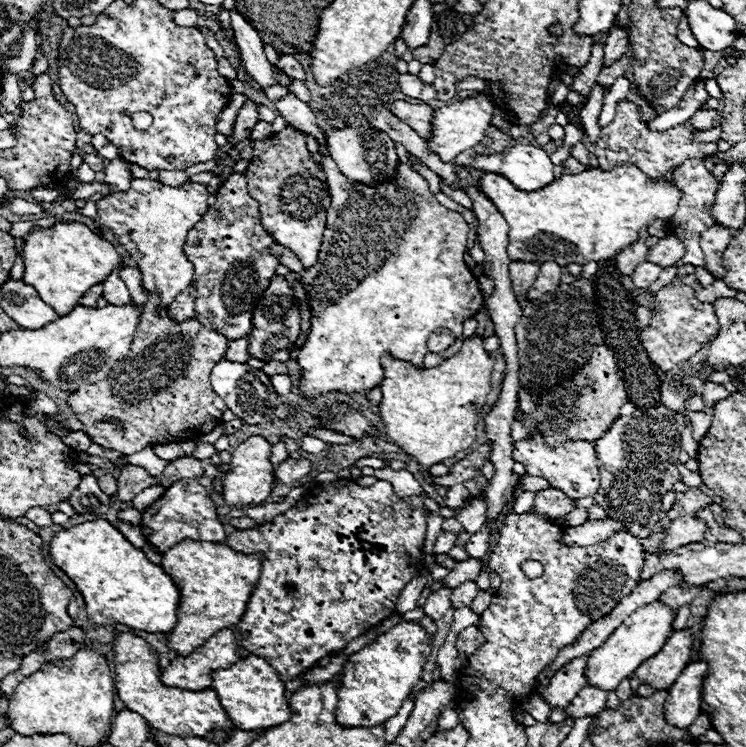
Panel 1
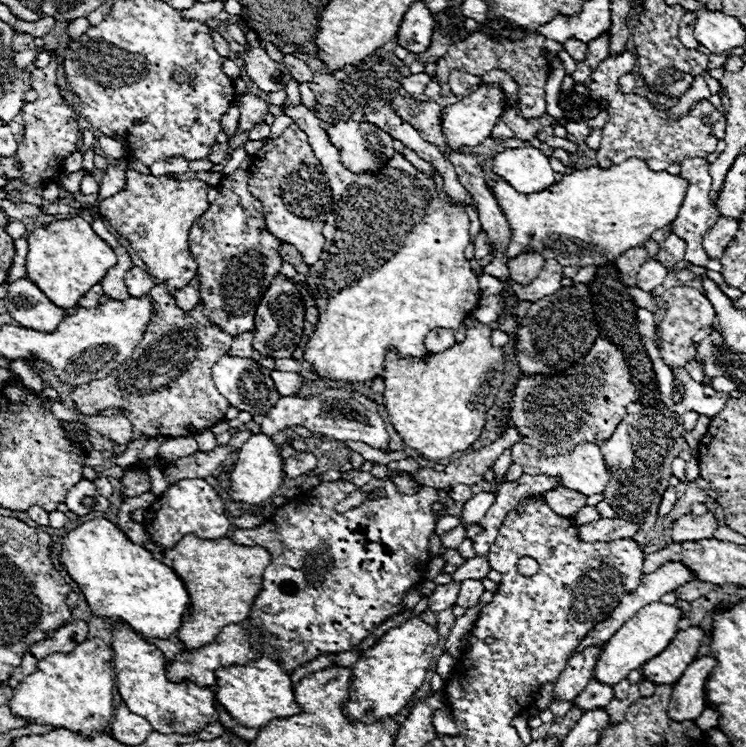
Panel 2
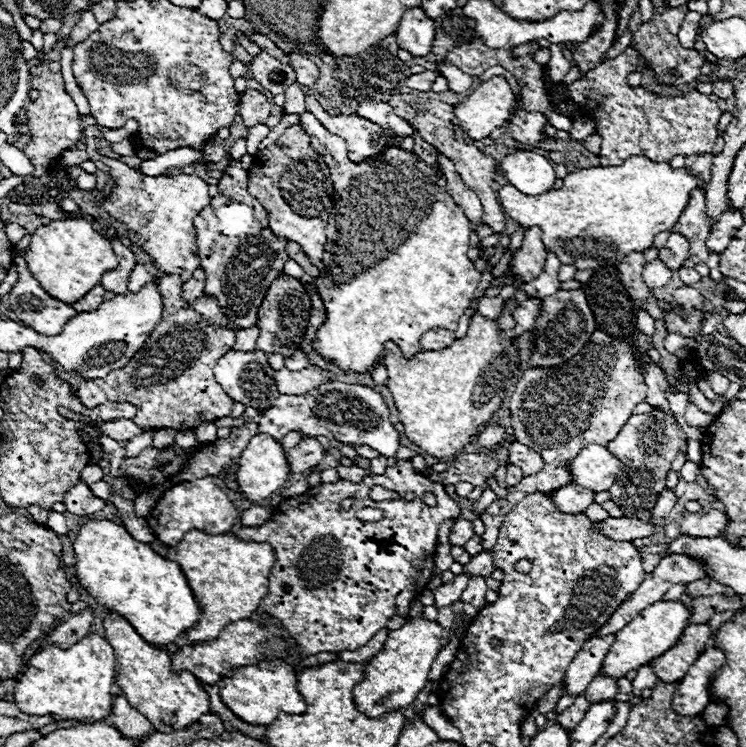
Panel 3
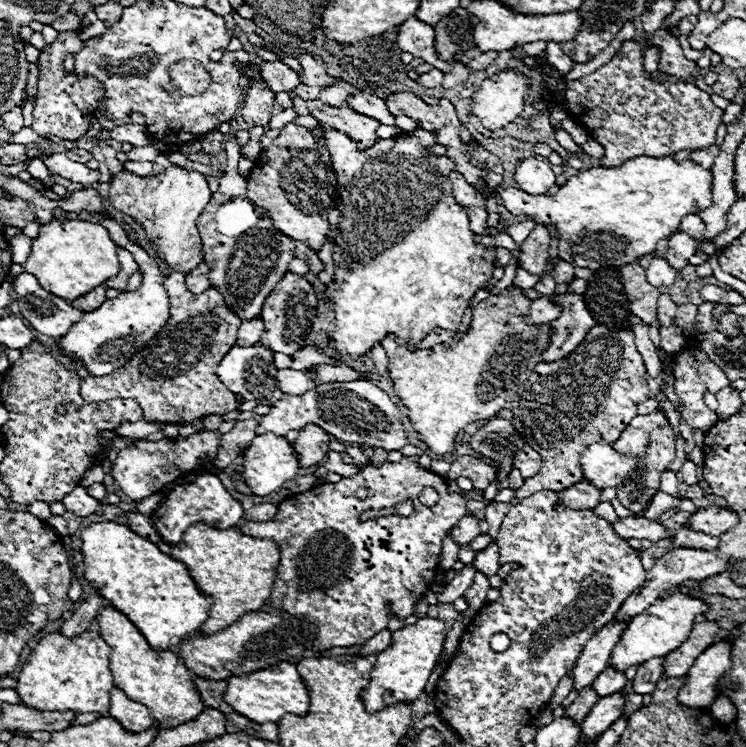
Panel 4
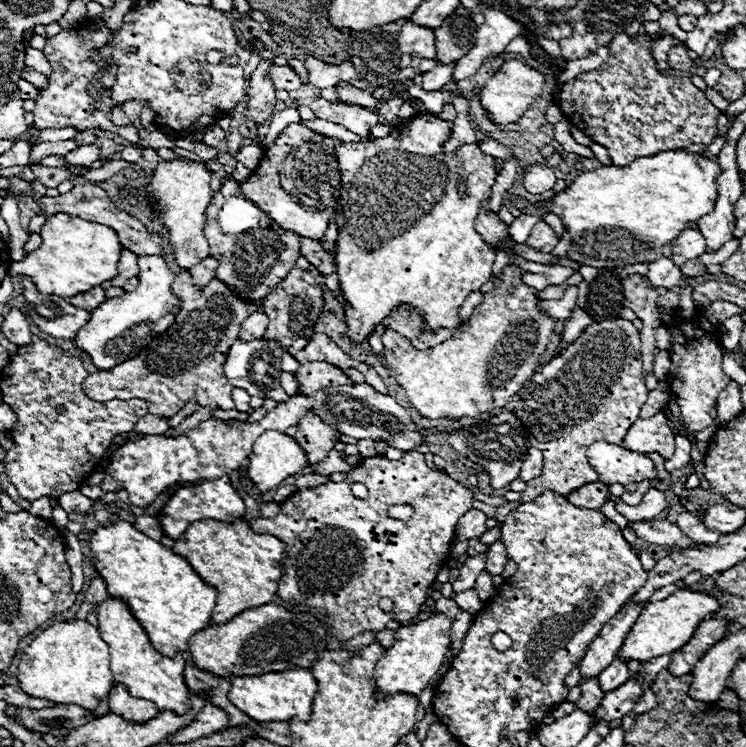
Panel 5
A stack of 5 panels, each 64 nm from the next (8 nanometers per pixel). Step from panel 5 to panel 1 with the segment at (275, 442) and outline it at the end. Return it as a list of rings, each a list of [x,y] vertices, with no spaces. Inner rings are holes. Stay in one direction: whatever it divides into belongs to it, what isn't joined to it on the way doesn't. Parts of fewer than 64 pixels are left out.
[[[250,436],[232,452],[232,462],[224,474],[224,502],[228,506],[248,506],[264,502],[274,488],[274,464],[270,462],[272,444],[264,436]]]

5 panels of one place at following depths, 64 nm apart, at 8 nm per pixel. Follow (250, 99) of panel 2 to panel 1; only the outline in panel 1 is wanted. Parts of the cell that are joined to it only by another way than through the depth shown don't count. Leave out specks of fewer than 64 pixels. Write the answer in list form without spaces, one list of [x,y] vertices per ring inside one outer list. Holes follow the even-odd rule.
[[[246,98],[244,106],[242,106],[240,112],[238,112],[236,124],[234,124],[234,136],[232,136],[232,142],[250,138],[250,130],[254,128],[254,124],[256,124],[258,120],[260,120],[260,116],[258,116],[258,104],[256,104],[254,100]]]

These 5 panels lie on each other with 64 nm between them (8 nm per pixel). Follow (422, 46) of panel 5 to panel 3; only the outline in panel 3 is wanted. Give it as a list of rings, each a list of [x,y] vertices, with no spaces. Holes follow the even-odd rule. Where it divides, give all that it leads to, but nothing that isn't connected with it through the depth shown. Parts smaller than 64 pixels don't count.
[[[412,8],[412,12],[406,12],[404,20],[400,20],[396,38],[402,50],[412,56],[426,56],[434,42],[434,22],[424,16],[422,8]],[[438,62],[436,64],[438,72],[450,80],[450,90],[454,92],[466,92],[472,86],[472,76],[464,74],[460,68],[448,64],[448,62]]]

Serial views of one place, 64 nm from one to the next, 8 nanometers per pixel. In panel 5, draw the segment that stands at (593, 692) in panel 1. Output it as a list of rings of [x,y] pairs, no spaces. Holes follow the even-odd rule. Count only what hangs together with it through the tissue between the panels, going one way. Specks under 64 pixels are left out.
[[[616,658],[600,676],[600,688],[604,692],[610,692],[610,690],[616,690],[620,684],[624,684],[624,680],[630,678],[630,672],[628,672],[628,664],[620,658]]]

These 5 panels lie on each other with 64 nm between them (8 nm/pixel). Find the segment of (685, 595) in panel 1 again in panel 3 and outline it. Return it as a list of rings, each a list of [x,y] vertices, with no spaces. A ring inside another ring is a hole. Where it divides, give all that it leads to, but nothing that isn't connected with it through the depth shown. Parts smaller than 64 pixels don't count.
[[[702,578],[702,580],[696,580],[696,582],[690,582],[686,586],[686,592],[694,598],[694,596],[712,596],[712,594],[724,594],[726,592],[726,586],[712,580],[712,578]]]

